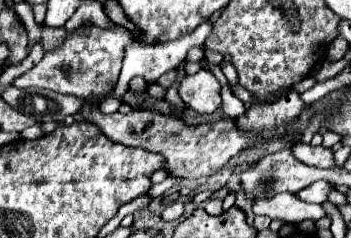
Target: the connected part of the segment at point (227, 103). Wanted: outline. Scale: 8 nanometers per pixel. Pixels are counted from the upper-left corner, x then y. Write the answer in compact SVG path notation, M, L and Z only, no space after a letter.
M205 61L205 67L207 67L207 69L211 69L215 77L221 83L221 109L224 111L225 116L231 119L236 119L240 115L244 114L246 112L244 103L232 94L228 81L225 75L223 75L221 69L219 69L219 67L215 67L215 65L209 65L207 61Z

